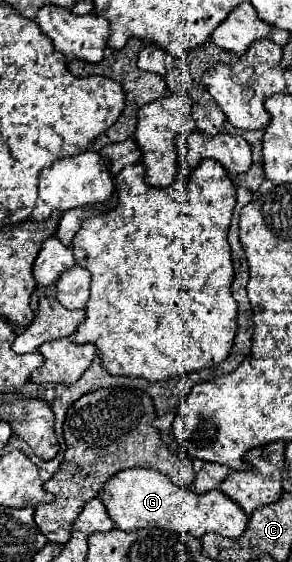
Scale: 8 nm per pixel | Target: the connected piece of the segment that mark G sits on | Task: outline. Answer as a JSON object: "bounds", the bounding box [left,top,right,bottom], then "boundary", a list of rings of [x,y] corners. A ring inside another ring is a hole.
{"bounds":[100,469,248,539],"boundary":[[[126,469],[112,477],[102,493],[100,501],[106,505],[116,527],[124,531],[142,529],[142,527],[162,527],[180,533],[188,533],[194,537],[202,537],[212,531],[222,537],[236,539],[244,533],[248,525],[248,515],[240,505],[236,505],[222,491],[212,489],[208,493],[194,493],[190,489],[182,489],[174,485],[166,475],[156,473],[154,469]]]}

